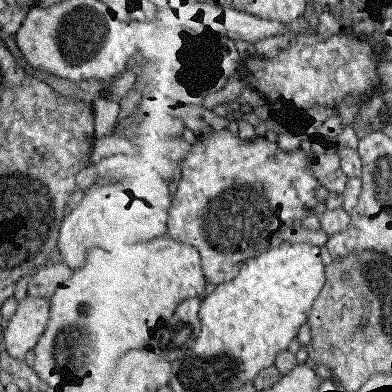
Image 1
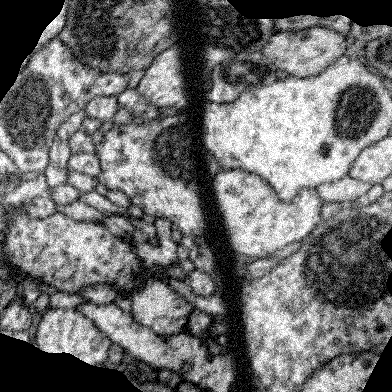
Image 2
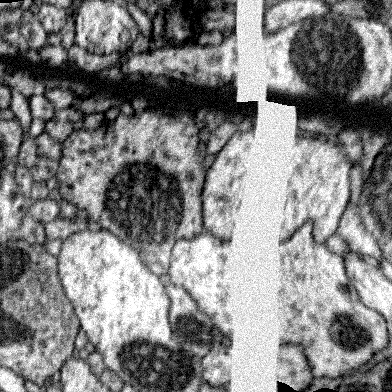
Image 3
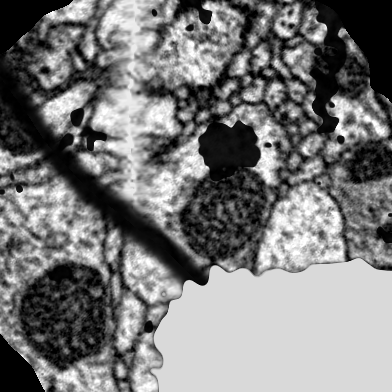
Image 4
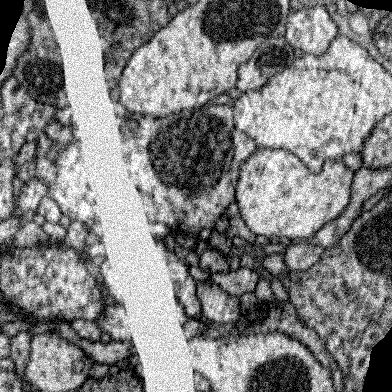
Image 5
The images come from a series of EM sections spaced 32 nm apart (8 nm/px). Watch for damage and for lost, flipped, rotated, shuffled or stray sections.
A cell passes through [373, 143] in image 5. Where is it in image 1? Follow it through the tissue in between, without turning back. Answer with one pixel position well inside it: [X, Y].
[24, 331]

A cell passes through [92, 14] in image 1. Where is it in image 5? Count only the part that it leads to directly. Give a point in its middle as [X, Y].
[277, 379]

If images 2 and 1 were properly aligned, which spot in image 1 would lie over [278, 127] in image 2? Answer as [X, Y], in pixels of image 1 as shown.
[128, 296]

